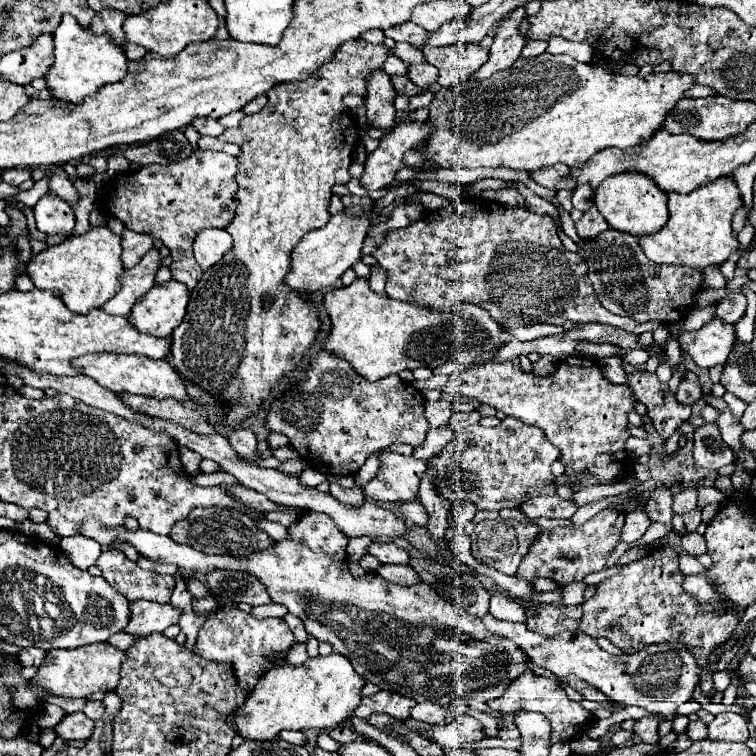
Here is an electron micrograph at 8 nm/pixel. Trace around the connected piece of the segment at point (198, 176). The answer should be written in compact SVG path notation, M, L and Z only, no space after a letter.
M195 150L187 160L169 166L143 166L135 172L113 176L101 198L101 208L121 220L125 228L149 234L171 252L169 270L173 280L187 286L191 292L203 276L201 266L193 260L193 240L205 228L225 228L233 218L233 192L237 158L225 152Z

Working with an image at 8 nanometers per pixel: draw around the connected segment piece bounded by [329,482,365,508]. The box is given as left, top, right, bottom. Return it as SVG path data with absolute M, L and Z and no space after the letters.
M331 482L331 496L335 498L335 500L339 500L339 502L343 502L345 506L353 506L353 508L359 508L365 500L363 500L363 492L359 490L359 488L351 488L351 490L347 490L347 488L341 488L337 482Z

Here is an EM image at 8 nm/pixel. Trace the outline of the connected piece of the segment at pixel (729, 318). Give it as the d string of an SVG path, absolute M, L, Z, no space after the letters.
M733 292L729 296L725 296L717 308L715 308L715 316L717 320L723 320L727 324L737 324L737 320L745 314L745 306L747 306L747 300L741 292Z

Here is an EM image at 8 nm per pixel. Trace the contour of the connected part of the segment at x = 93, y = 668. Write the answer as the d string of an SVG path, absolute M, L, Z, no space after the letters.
M103 642L89 644L71 650L49 650L45 664L39 668L33 684L47 688L53 694L67 698L87 698L93 692L111 692L117 688L121 660L125 660L125 652Z

